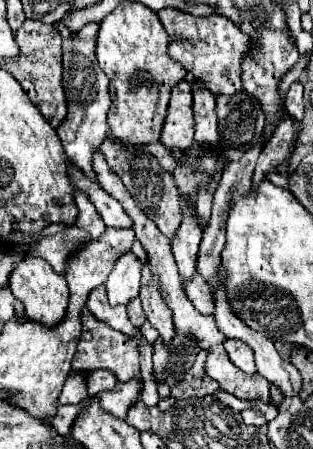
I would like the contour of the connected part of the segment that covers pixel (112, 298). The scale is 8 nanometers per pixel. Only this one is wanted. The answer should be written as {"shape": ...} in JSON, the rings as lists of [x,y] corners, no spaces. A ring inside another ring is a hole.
{"shape":[[[132,251],[118,257],[106,281],[110,305],[126,305],[132,297],[138,297],[140,277],[142,277],[142,261]]]}

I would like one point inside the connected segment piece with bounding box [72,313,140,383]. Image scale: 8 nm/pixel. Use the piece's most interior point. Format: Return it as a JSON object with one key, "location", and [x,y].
{"location":[103,348]}

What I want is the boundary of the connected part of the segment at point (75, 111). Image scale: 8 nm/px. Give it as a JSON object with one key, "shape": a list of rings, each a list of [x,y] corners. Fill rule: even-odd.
{"shape":[[[88,23],[82,29],[76,31],[78,37],[66,37],[62,41],[62,85],[68,99],[68,115],[56,129],[64,151],[68,159],[78,165],[88,177],[94,179],[92,171],[92,151],[106,139],[108,131],[108,109],[110,109],[110,93],[108,93],[108,77],[104,77],[104,71],[98,67],[96,61],[96,35],[98,35],[98,23]]]}

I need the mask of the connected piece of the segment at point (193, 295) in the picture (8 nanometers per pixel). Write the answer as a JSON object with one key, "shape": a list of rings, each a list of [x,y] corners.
{"shape":[[[200,275],[194,277],[190,283],[186,283],[186,285],[184,285],[184,291],[188,293],[188,299],[192,301],[192,305],[194,305],[200,313],[214,315],[214,299],[212,299],[210,285],[204,283],[204,279],[202,279]]]}

